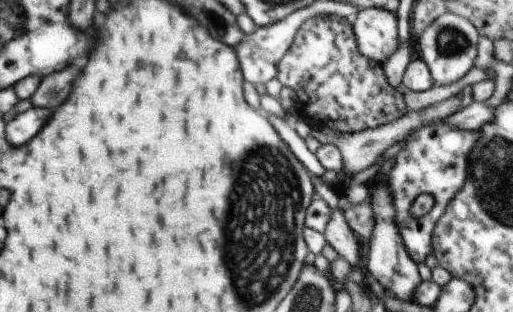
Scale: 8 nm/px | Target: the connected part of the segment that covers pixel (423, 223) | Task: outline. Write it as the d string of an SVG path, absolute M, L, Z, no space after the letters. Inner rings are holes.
M430 123L408 135L402 150L395 155L394 164L386 177L394 196L395 223L403 238L404 247L415 263L424 263L424 257L430 253L434 224L442 215L446 204L462 187L468 171L468 155L472 153L478 137L478 131L462 131L442 123ZM420 193L431 195L434 204L426 214L414 218L410 215L410 205Z

